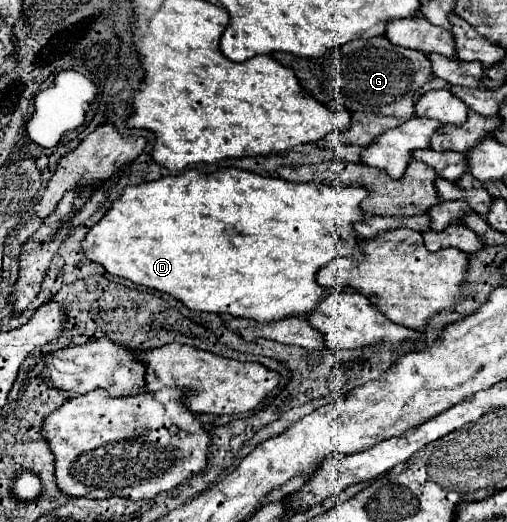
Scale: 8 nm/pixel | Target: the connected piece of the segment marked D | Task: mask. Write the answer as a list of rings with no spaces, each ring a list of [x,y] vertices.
[[[226,167],[226,169],[220,169],[210,175],[200,175],[200,173],[196,173],[196,169],[186,169],[184,173],[174,175],[174,177],[164,177],[164,179],[142,183],[136,187],[126,187],[122,197],[112,203],[110,211],[88,231],[86,239],[82,241],[82,249],[88,259],[100,263],[110,275],[118,275],[118,277],[128,279],[136,285],[144,285],[144,287],[152,287],[162,293],[170,293],[176,299],[180,299],[188,309],[194,309],[194,311],[196,309],[198,311],[212,311],[218,315],[230,313],[232,317],[246,317],[246,319],[254,319],[258,323],[270,323],[270,321],[278,321],[278,319],[286,319],[286,317],[294,317],[294,315],[304,317],[310,311],[314,311],[314,307],[318,307],[322,297],[332,293],[328,287],[322,287],[316,283],[316,273],[326,263],[330,263],[338,255],[352,257],[356,263],[364,261],[364,253],[360,251],[362,241],[358,239],[358,235],[354,231],[354,223],[366,221],[366,217],[368,217],[360,207],[360,203],[362,203],[362,199],[366,199],[366,195],[368,195],[368,191],[362,187],[336,187],[336,185],[324,185],[324,183],[292,183],[292,181],[286,181],[280,177],[264,177],[264,175],[242,171],[236,167]]]

